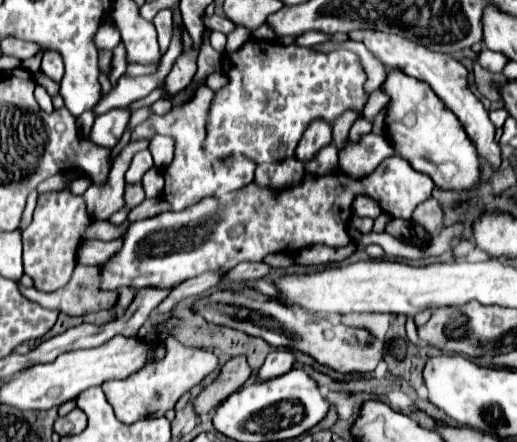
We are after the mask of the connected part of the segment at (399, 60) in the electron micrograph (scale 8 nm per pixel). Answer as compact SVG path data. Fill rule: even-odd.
M352 32L352 40L364 42L386 64L386 68L400 70L406 76L426 82L434 90L434 94L444 102L444 106L452 114L456 114L468 138L476 144L480 156L484 156L484 160L488 160L494 168L500 166L500 146L494 142L494 124L490 122L488 112L484 110L482 102L470 92L468 70L454 56L428 52L428 48L424 48L422 44L414 44L412 40L404 40L402 36L392 36L392 34L382 34L382 32Z

